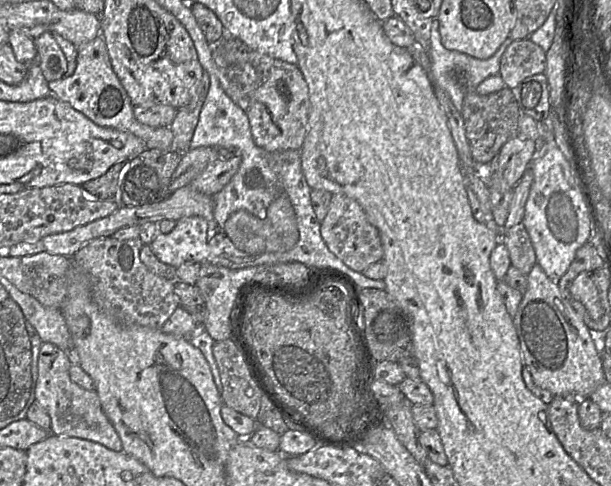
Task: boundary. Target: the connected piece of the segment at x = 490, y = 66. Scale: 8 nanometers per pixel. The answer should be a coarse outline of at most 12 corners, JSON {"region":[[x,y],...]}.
{"region":[[431,26],[430,77],[461,114],[466,92],[499,74],[509,36],[493,56],[446,49]]}

